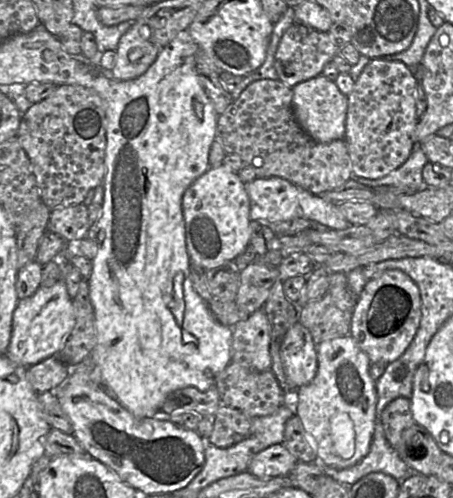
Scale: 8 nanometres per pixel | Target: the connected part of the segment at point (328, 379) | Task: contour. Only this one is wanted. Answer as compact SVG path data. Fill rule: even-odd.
M350 334L323 341L317 346L317 356L318 368L315 378L309 384L295 390L296 415L316 448L317 460L333 468L349 468L368 454L373 438L377 392L376 381L369 374L371 362Z

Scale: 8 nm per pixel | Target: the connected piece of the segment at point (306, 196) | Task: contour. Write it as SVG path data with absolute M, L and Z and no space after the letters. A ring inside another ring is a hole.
M257 177L253 181L245 183L245 188L250 200L251 221L275 225L282 221L305 218L317 221L331 230L343 230L350 226L338 204L327 201L281 177Z

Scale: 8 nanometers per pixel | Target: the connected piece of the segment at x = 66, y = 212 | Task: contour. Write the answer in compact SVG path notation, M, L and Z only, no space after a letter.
M85 203L51 210L48 230L67 243L77 243L89 235L88 206Z

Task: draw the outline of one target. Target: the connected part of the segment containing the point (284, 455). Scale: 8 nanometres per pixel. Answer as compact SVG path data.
M275 444L257 453L247 471L259 479L284 477L289 475L297 462L283 444Z

